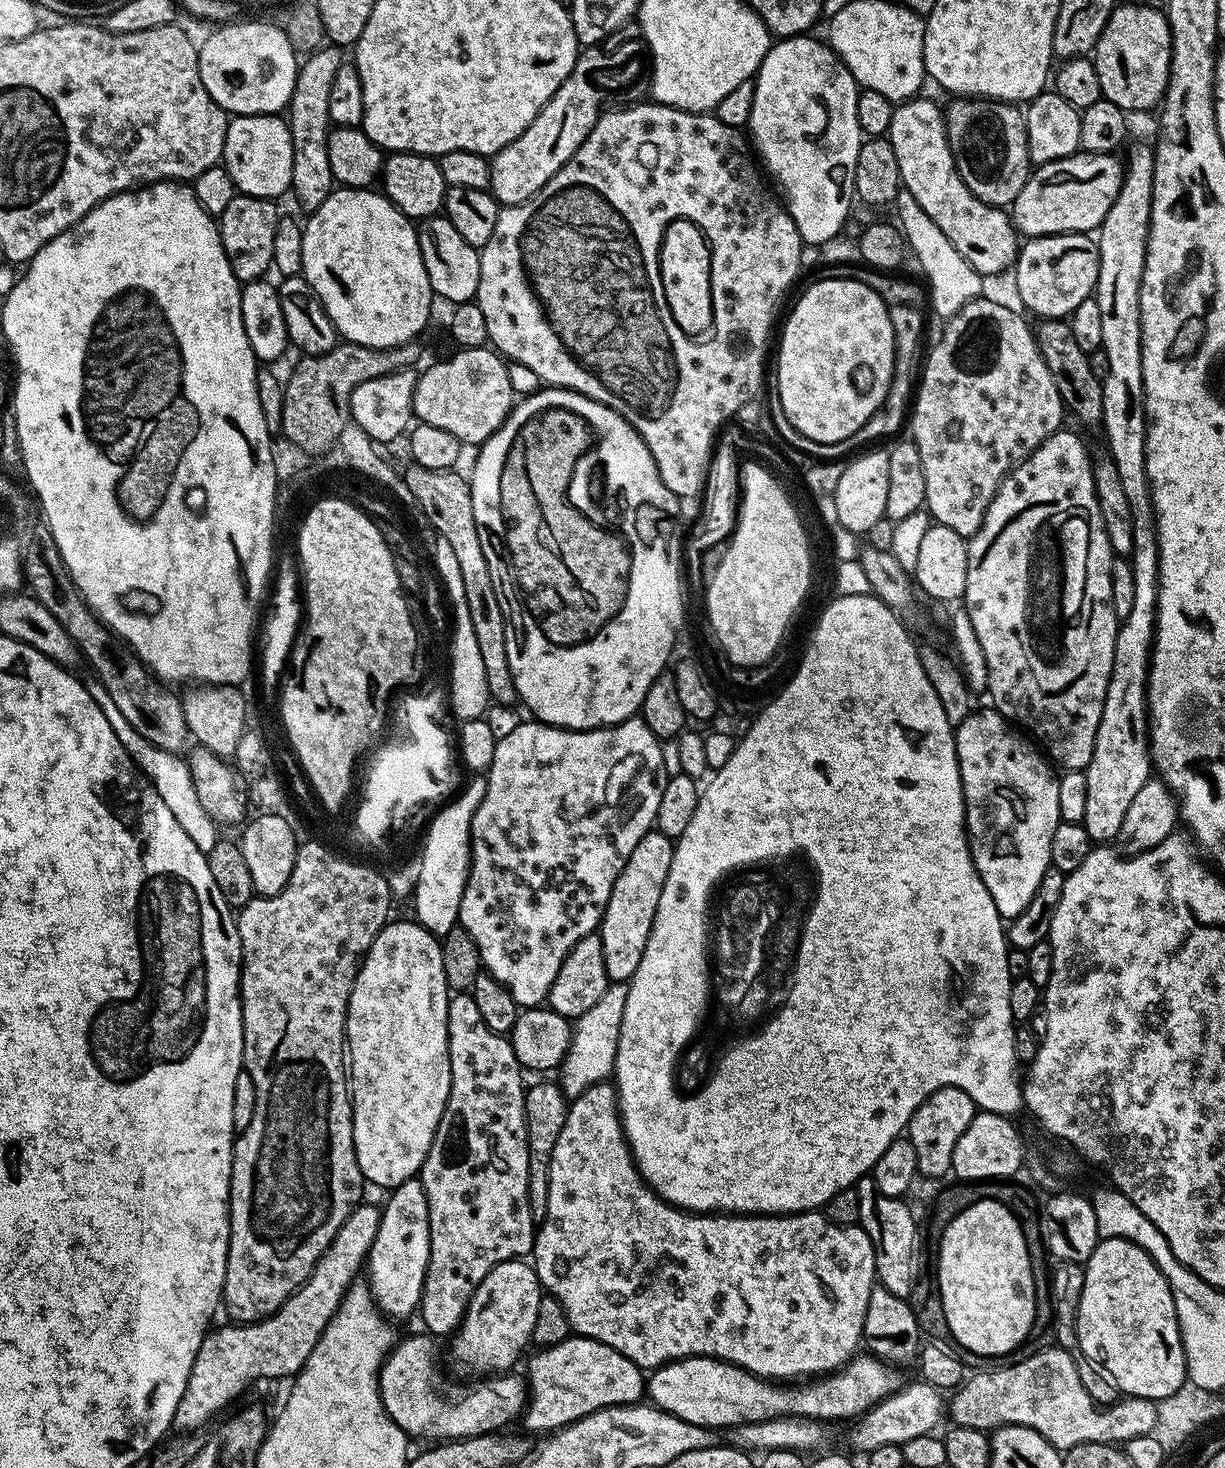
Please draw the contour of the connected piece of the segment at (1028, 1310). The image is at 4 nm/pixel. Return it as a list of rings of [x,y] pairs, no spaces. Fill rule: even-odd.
[[[977,1200],[975,1204],[970,1204],[963,1208],[950,1223],[939,1233],[940,1240],[944,1245],[940,1248],[940,1257],[936,1260],[936,1280],[940,1283],[940,1308],[944,1311],[944,1320],[948,1323],[948,1328],[952,1331],[952,1336],[968,1352],[973,1352],[976,1356],[1004,1356],[1007,1352],[1012,1352],[1028,1336],[1028,1331],[1032,1328],[1032,1323],[1038,1320],[1036,1315],[1036,1287],[1034,1278],[1030,1270],[1030,1254],[1026,1246],[1026,1238],[1020,1223],[1016,1221],[1015,1214],[1010,1211],[999,1200]]]

